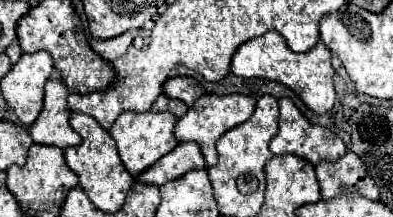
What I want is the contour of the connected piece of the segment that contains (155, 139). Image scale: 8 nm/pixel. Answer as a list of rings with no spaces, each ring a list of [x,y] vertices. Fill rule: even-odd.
[[[126,111],[124,115],[120,115],[114,125],[110,127],[110,135],[116,141],[118,147],[118,155],[124,163],[124,167],[136,177],[138,173],[142,173],[144,169],[148,169],[150,165],[154,165],[162,155],[170,153],[178,141],[172,137],[174,133],[174,125],[176,125],[176,117],[172,117],[172,113],[134,113],[134,111]]]

